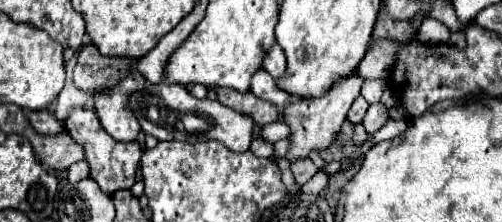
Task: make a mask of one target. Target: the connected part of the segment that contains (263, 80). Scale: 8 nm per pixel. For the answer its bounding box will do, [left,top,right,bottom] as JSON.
[250,69,292,121]

